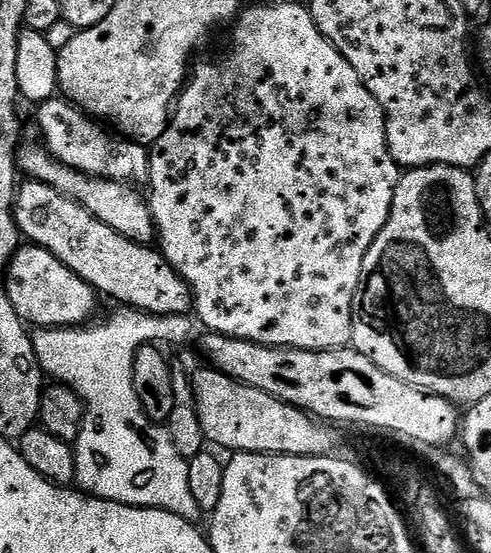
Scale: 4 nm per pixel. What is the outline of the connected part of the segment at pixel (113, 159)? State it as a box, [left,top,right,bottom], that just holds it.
[36,96,150,184]

